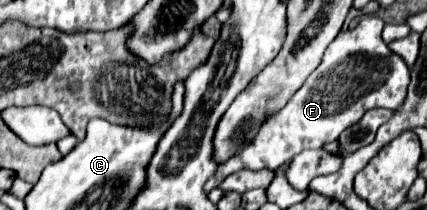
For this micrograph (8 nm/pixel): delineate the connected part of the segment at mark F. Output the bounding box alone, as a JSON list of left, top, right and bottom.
[204,16,410,194]

